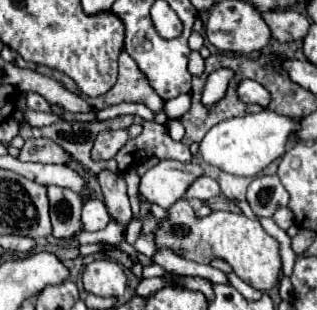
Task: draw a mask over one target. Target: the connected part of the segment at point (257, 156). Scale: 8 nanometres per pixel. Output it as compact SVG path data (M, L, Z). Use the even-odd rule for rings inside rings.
M261 111L253 115L243 115L243 117L233 117L227 121L217 123L209 133L201 139L199 143L199 155L203 157L205 163L219 167L225 173L233 175L243 175L243 177L253 177L261 169L265 169L271 161L281 157L291 145L291 133L299 129L299 123L283 117L273 111Z

